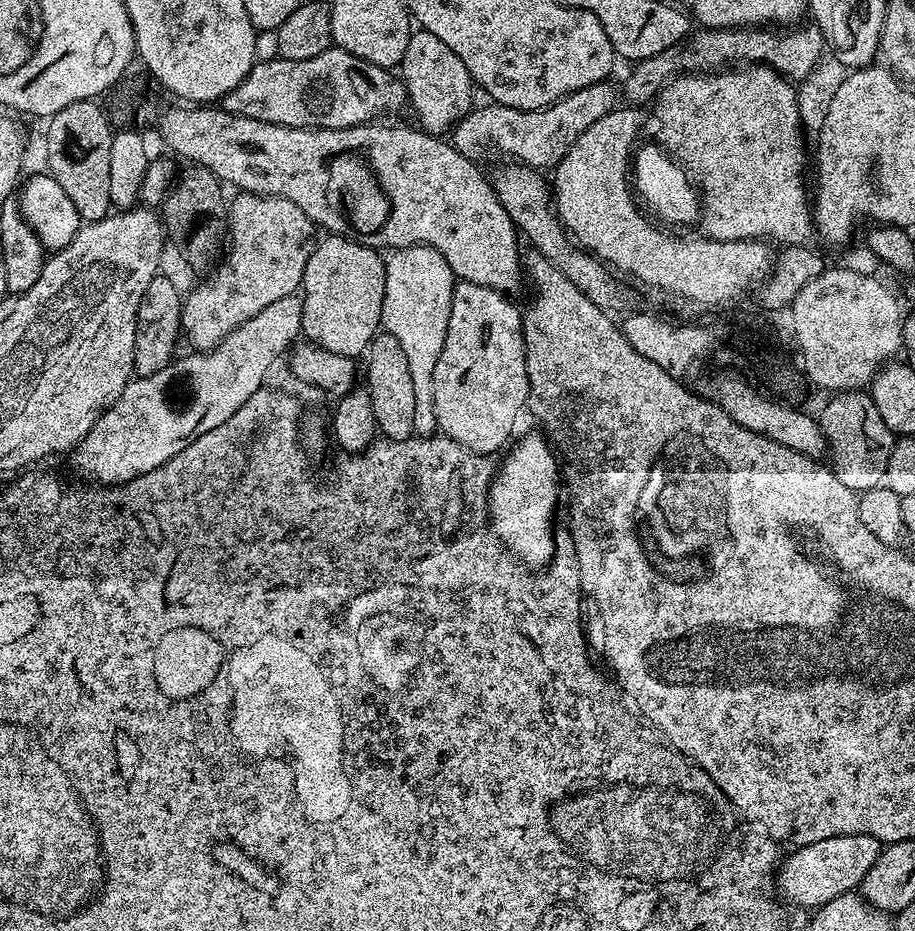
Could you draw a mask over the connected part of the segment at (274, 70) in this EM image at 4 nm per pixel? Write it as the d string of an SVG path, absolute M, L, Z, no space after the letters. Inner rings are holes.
M330 46L322 54L318 54L314 58L306 58L305 60L282 60L273 58L273 60L264 60L264 58L257 59L256 63L252 65L250 74L243 82L240 83L234 90L230 90L224 95L222 107L230 114L238 114L246 118L254 118L258 122L270 122L278 126L290 126L291 128L346 128L358 127L360 124L367 124L369 122L379 121L382 117L392 116L395 112L400 112L409 107L408 91L404 85L403 79L399 75L393 74L389 69L382 66L374 66L370 62L366 62L362 58L358 58L354 54L350 54L341 48Z

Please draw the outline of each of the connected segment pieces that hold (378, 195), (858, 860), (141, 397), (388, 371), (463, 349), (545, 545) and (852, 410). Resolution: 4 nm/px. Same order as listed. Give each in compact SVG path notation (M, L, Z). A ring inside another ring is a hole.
M336 152L336 155L325 158L324 172L328 185L332 185L334 191L333 201L340 204L346 199L348 202L337 207L342 222L339 235L354 237L369 247L380 246L381 237L391 223L392 216L389 213L389 190L387 184L383 184L383 177L380 177L376 165L373 164L373 157L366 152Z
M866 834L835 836L791 851L789 858L788 855L786 858L786 864L788 860L788 896L786 895L786 902L796 907L812 910L846 892L859 889L866 874L870 874L870 868L878 862L881 851L880 841Z
M293 294L278 298L254 318L242 322L211 352L181 355L178 363L166 365L158 374L136 376L126 390L94 422L94 426L70 453L72 468L80 476L89 476L96 486L125 484L182 454L190 442L222 422L230 422L259 388L265 387L268 371L280 355L287 353L301 339L302 299ZM176 375L188 380L188 397L180 408L172 405L168 395L176 384Z
M379 331L376 337L368 343L368 347L362 353L362 376L366 381L366 387L370 394L370 406L374 406L374 422L379 435L385 440L405 440L414 434L414 386L410 379L410 366L406 362L406 353L398 343L394 334Z
M460 280L453 287L450 326L446 326L446 342L434 370L437 429L481 454L496 454L513 439L516 419L525 415L528 406L522 312L506 297L503 291L470 281Z
M539 431L536 432L520 441L517 439L507 449L508 457L499 465L488 492L488 515L492 529L504 547L521 564L540 570L551 564L552 552L556 549L552 515L556 512L556 495L562 492L562 472L552 445Z
M864 390L835 393L826 406L826 411L819 415L819 422L827 438L829 455L833 472L847 489L857 494L878 488L884 484L886 466L890 463L890 450L896 445L897 437L882 422L882 414L878 414L878 406L872 401L871 395Z

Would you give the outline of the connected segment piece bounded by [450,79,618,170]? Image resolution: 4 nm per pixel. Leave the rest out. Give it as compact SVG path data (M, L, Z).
M611 79L600 80L594 86L572 92L561 100L555 100L550 106L533 112L523 112L495 102L488 102L485 108L473 107L451 133L451 143L462 155L475 162L505 156L505 161L525 164L528 168L555 169L570 146L574 146L576 139L590 130L590 126L594 126L598 118L610 114L617 107L618 88L612 83Z

